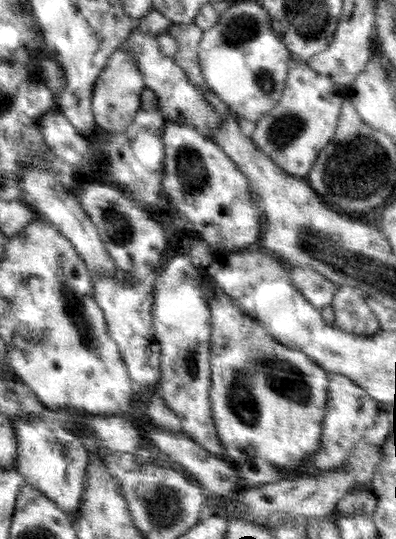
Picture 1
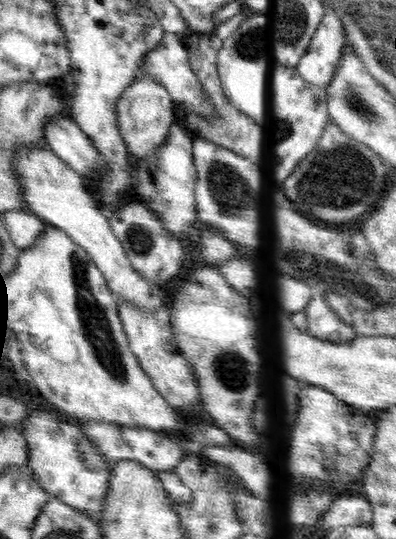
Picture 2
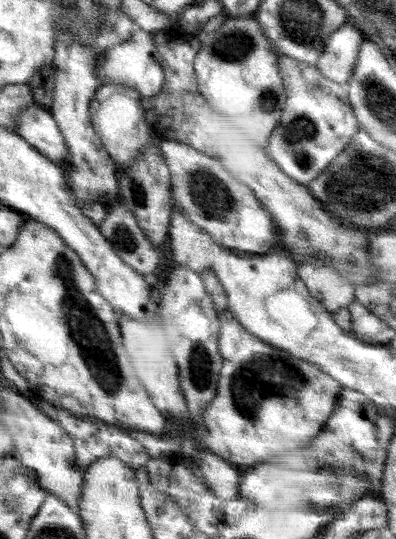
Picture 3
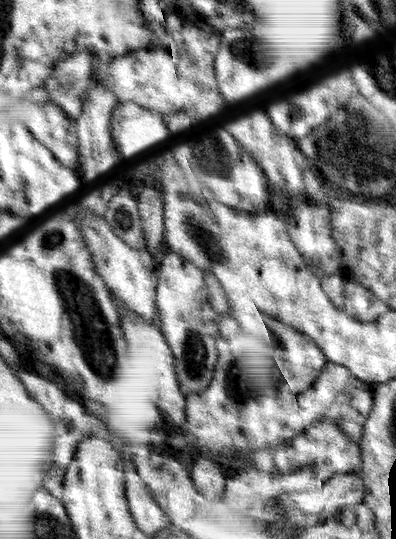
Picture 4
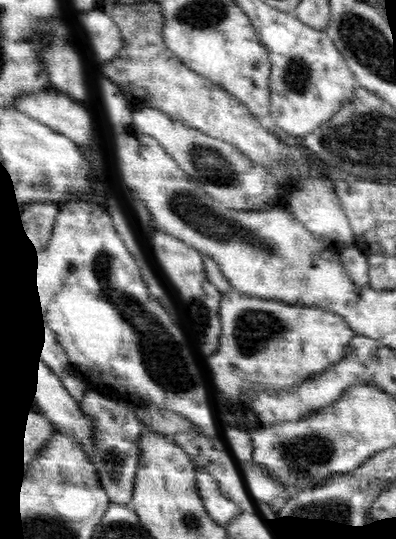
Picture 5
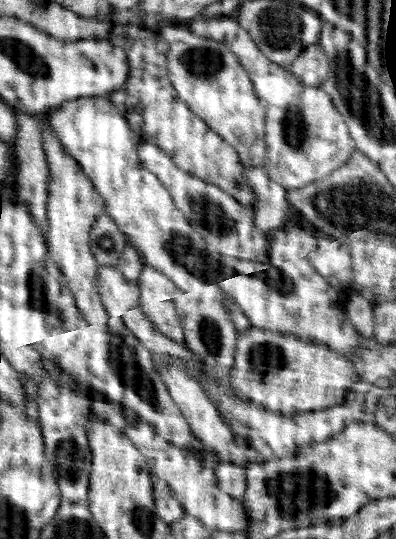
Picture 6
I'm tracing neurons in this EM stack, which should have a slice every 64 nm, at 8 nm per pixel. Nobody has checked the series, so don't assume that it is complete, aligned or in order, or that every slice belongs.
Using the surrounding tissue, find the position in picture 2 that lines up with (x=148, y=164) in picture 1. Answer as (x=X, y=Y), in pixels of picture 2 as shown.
(x=178, y=176)

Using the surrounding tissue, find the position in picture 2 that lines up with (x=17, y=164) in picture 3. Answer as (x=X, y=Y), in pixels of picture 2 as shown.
(x=28, y=164)

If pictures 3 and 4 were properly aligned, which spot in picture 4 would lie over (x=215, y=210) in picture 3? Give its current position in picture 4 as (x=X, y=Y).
(x=207, y=162)

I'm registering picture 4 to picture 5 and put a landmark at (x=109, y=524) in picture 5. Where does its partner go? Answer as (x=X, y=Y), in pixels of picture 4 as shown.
(x=34, y=513)

